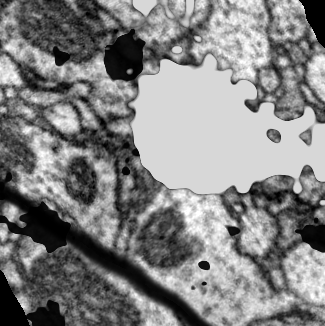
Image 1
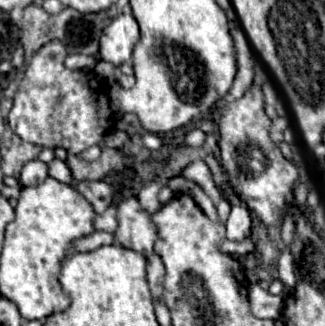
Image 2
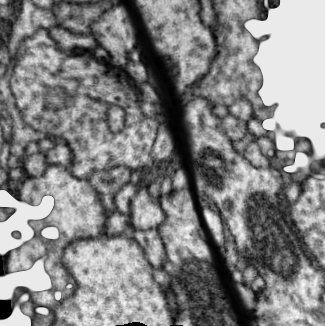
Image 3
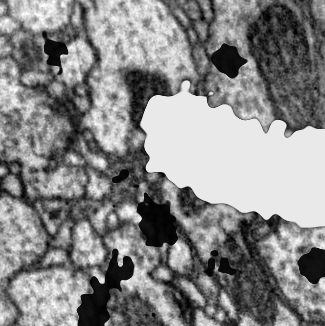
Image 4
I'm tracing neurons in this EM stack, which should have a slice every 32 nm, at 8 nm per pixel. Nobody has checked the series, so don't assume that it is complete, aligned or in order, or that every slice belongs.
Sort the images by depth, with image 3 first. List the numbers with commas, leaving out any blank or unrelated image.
3, 1, 4, 2

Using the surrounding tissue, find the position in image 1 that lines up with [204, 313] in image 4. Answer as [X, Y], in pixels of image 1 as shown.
[14, 85]

